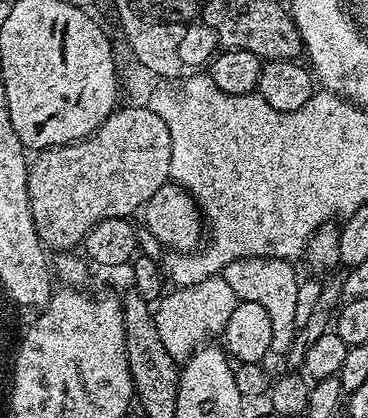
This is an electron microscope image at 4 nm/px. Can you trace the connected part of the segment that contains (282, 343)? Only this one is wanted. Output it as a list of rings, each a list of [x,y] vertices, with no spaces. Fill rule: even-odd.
[[[251,257],[234,261],[222,272],[238,301],[256,302],[267,311],[271,323],[270,350],[276,352],[279,357],[284,356],[289,350],[297,329],[297,292],[300,279],[292,266],[294,265],[288,259]]]

